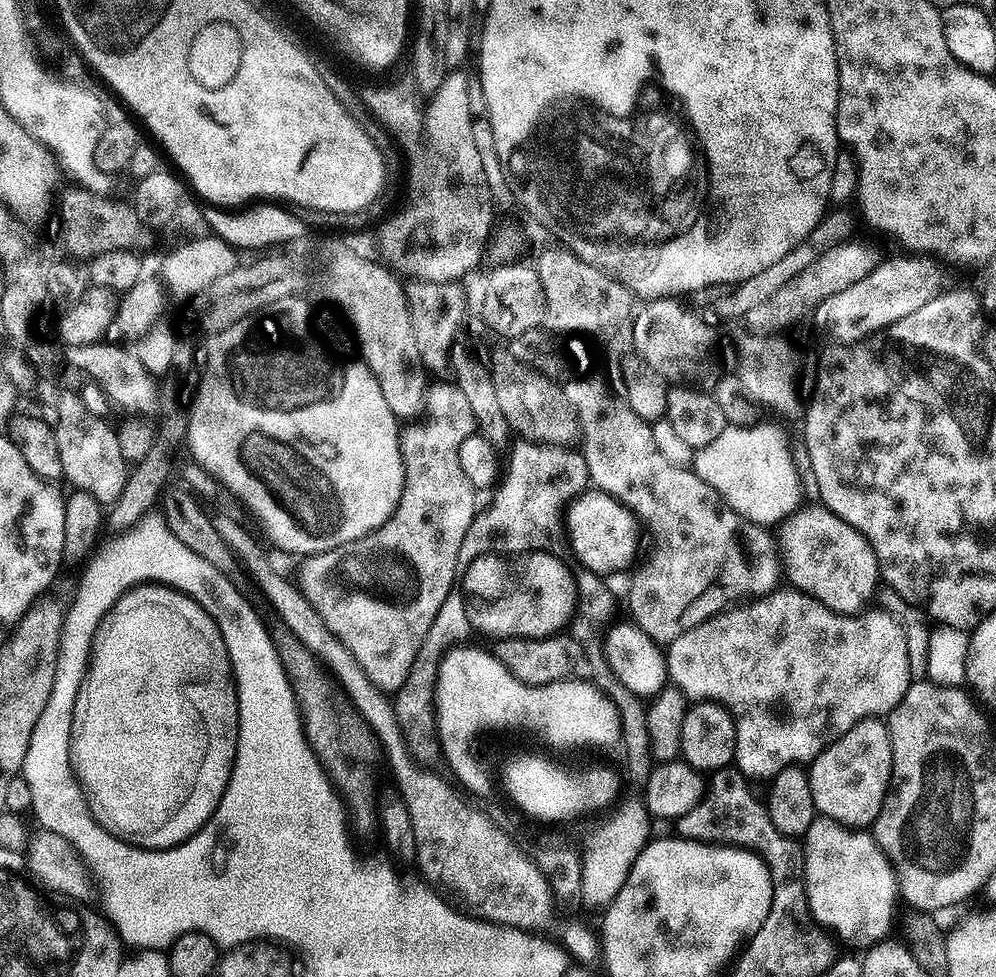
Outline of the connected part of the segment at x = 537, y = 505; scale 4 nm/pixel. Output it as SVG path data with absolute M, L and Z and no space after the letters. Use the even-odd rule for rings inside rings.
M520 438L511 445L506 459L508 469L505 472L503 469L492 505L485 512L477 511L470 530L466 530L466 538L462 538L457 573L463 574L476 558L486 555L488 548L502 548L509 554L542 550L542 526L549 526L552 516L562 516L565 505L590 484L586 458L572 446Z

